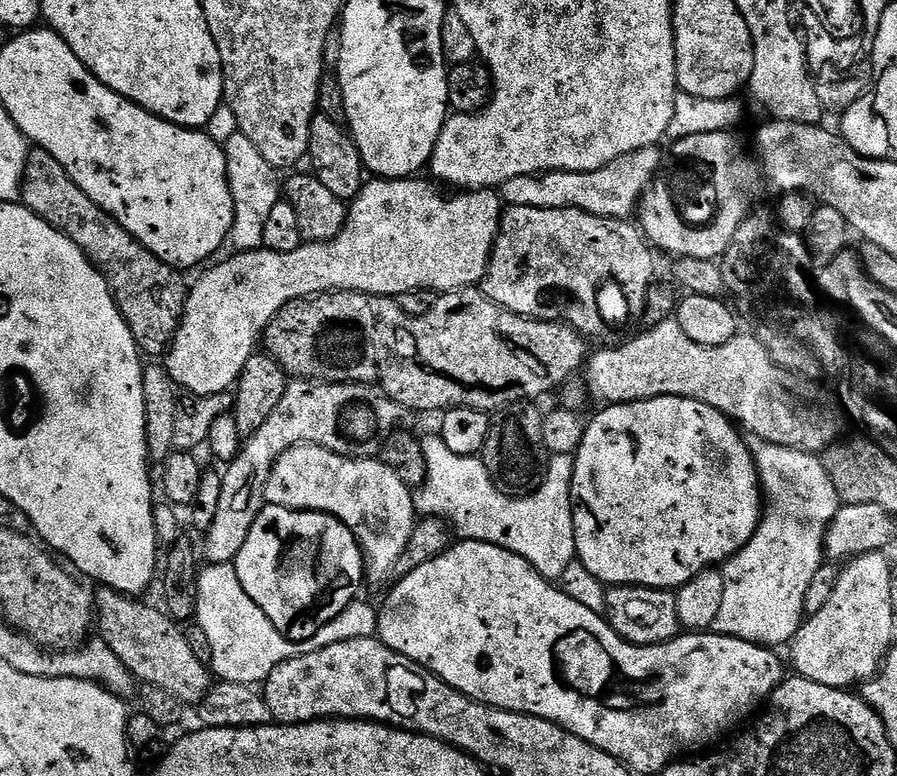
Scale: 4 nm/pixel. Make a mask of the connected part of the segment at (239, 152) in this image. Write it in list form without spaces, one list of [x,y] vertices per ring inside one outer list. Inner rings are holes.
[[[236,130],[233,133],[228,144],[223,145],[235,212],[229,239],[235,251],[257,251],[264,245],[266,218],[270,218],[270,210],[274,210],[276,203],[282,199],[282,184],[276,181],[277,169],[262,158],[258,146],[254,146],[244,132]]]

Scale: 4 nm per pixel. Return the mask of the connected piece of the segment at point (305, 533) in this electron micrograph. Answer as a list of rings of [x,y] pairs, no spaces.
[[[275,506],[261,509],[260,513],[255,513],[250,534],[246,534],[246,543],[242,545],[242,550],[238,550],[234,561],[238,580],[246,594],[283,636],[291,641],[308,640],[361,595],[360,583],[363,585],[366,577],[360,542],[356,533],[335,516]]]

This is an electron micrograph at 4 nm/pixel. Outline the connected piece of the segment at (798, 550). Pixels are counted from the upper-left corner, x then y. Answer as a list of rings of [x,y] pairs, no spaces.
[[[757,445],[754,455],[764,498],[760,525],[754,538],[722,565],[722,606],[714,632],[776,650],[779,644],[791,645],[806,619],[806,592],[825,563],[824,540],[842,501],[819,455],[801,447]]]

